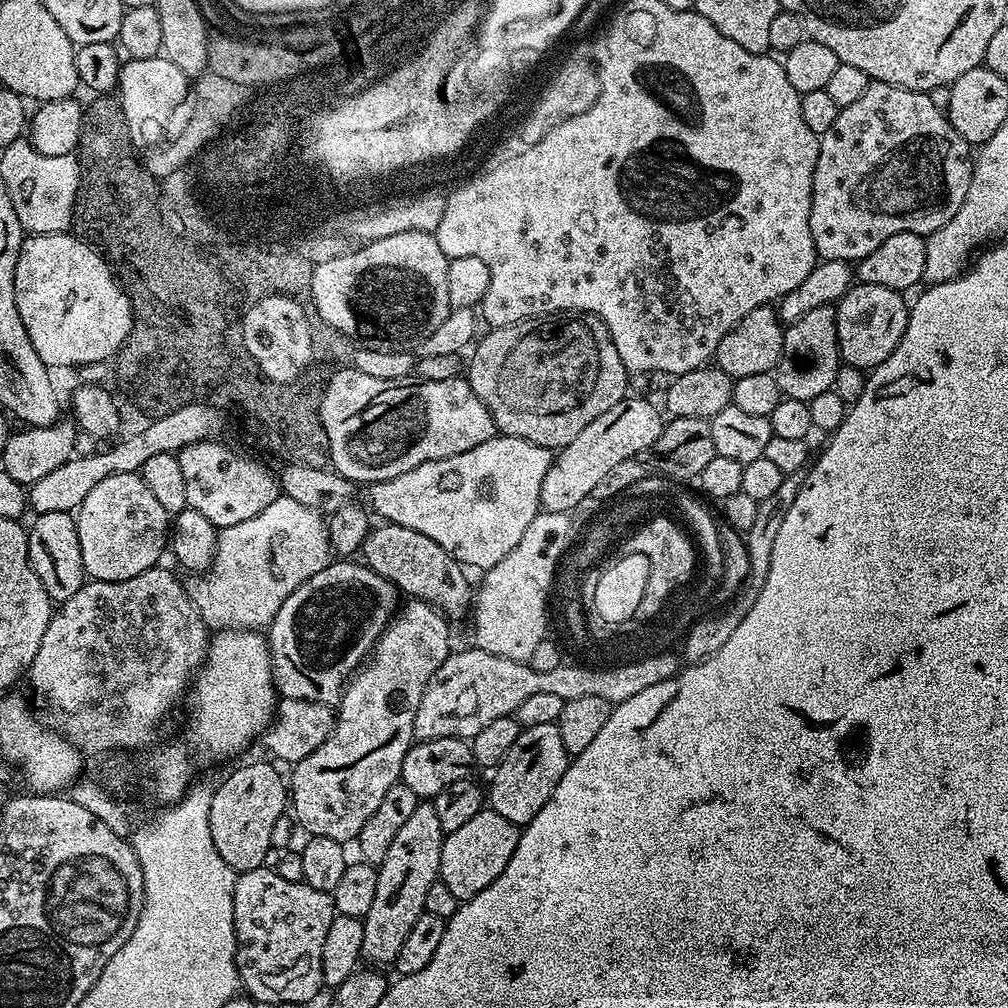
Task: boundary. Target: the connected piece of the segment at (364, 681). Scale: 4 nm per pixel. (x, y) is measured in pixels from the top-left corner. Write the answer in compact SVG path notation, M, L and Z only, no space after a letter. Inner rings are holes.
M409 599L407 603L384 629L363 667L348 681L334 712L336 724L330 738L326 738L326 742L322 742L322 746L318 746L314 754L306 754L306 758L302 758L291 769L290 808L291 811L296 811L296 820L305 828L308 836L334 838L341 842L355 841L362 826L366 826L366 818L370 818L370 814L378 810L386 790L390 790L390 786L400 780L402 762L414 743L412 735L418 702L422 702L422 694L430 678L450 654L449 621L444 613L424 600Z

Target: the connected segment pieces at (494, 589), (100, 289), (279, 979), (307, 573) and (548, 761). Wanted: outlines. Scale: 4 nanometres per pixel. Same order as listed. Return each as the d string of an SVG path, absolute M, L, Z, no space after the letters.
M530 534L530 540L526 540L526 542L518 542L518 546L514 546L514 550L510 550L510 554L506 554L506 558L502 558L502 562L498 562L496 565L494 565L493 568L487 569L483 573L484 581L481 582L481 584L478 584L478 591L475 593L474 596L474 616L476 612L476 640L474 640L475 647L481 648L482 650L486 650L490 654L498 654L502 658L510 658L511 660L523 660L528 661L530 657L534 654L534 650L538 646L538 642L542 642L548 635L548 610L550 611L550 590L551 590L551 584L546 584L546 578L544 578L544 584L536 584L534 586L534 550L532 550L532 534Z
M68 232L25 235L14 266L14 294L22 326L30 334L38 358L49 369L75 368L111 361L131 334L131 302L116 278L112 265L87 240Z
M271 867L241 872L234 886L234 934L236 935L236 969L243 991L261 1005L275 1006L278 1002L298 1002L302 1006L325 987L322 978L322 946L330 922L337 916L332 893L314 890L303 882L286 882Z
M282 494L274 502L270 502L270 506L266 506L266 510L262 510L262 514L258 514L254 518L246 518L246 522L238 522L238 526L226 526L219 529L216 537L215 557L210 567L212 580L194 579L196 581L193 584L187 585L188 595L192 597L197 612L200 613L204 624L210 630L264 630L271 624L274 614L278 614L282 602L286 602L286 598L290 598L290 594L294 594L294 590L298 590L298 586L302 586L302 582L314 578L314 574L318 574L318 570L322 570L327 564L333 563L333 560L334 553L328 541L327 519L321 513L310 510L310 506L302 506L302 502L294 502L294 498Z
M559 723L546 726L530 726L518 734L518 742L510 746L506 758L497 764L491 773L492 785L487 785L486 800L502 818L510 818L517 826L529 824L550 802L550 794L554 794L554 786L562 782L562 774L566 774L569 762L568 751L562 742Z

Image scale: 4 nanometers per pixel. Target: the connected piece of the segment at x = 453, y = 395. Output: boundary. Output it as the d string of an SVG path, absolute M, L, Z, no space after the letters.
M341 372L332 381L322 406L321 420L327 424L332 452L335 453L330 461L331 467L341 476L353 482L364 480L365 485L376 484L379 480L398 478L398 474L406 474L406 470L414 470L414 466L422 466L422 462L454 458L454 454L474 450L474 446L482 446L482 442L497 435L490 410L486 410L478 394L474 394L467 379L457 378L446 382L417 379L416 384L408 383L412 382L388 380L381 383L358 372Z

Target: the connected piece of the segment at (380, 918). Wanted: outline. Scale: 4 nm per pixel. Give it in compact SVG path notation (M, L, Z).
M422 800L416 804L414 812L410 814L409 820L405 821L405 825L398 830L397 837L390 842L390 847L386 850L386 857L377 867L379 876L373 905L370 906L370 910L362 918L364 922L362 958L367 963L368 961L374 962L376 964L373 965L376 966L395 963L398 951L402 948L407 934L410 932L411 927L414 926L414 922L424 912L426 892L434 881L439 879L441 852L445 835L438 819L435 803L430 800Z

